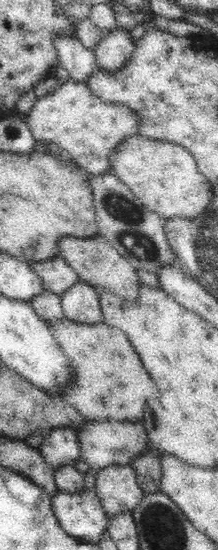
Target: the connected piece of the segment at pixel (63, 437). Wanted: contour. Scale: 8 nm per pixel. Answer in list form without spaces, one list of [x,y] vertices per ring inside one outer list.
[[[57,427],[45,434],[38,452],[51,468],[73,465],[82,458],[82,445],[79,443],[76,429]]]

